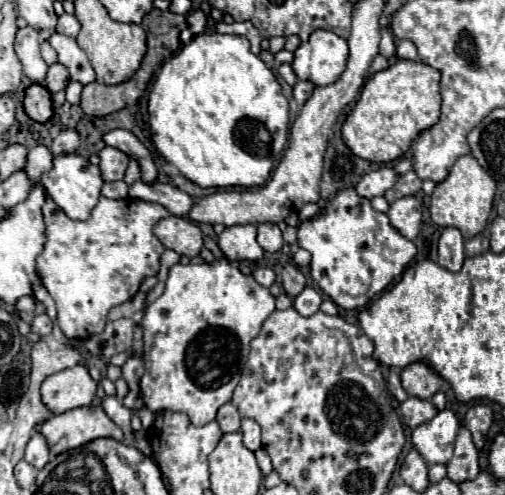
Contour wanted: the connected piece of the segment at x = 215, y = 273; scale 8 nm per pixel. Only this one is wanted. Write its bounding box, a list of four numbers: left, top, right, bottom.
[140,261,274,427]

